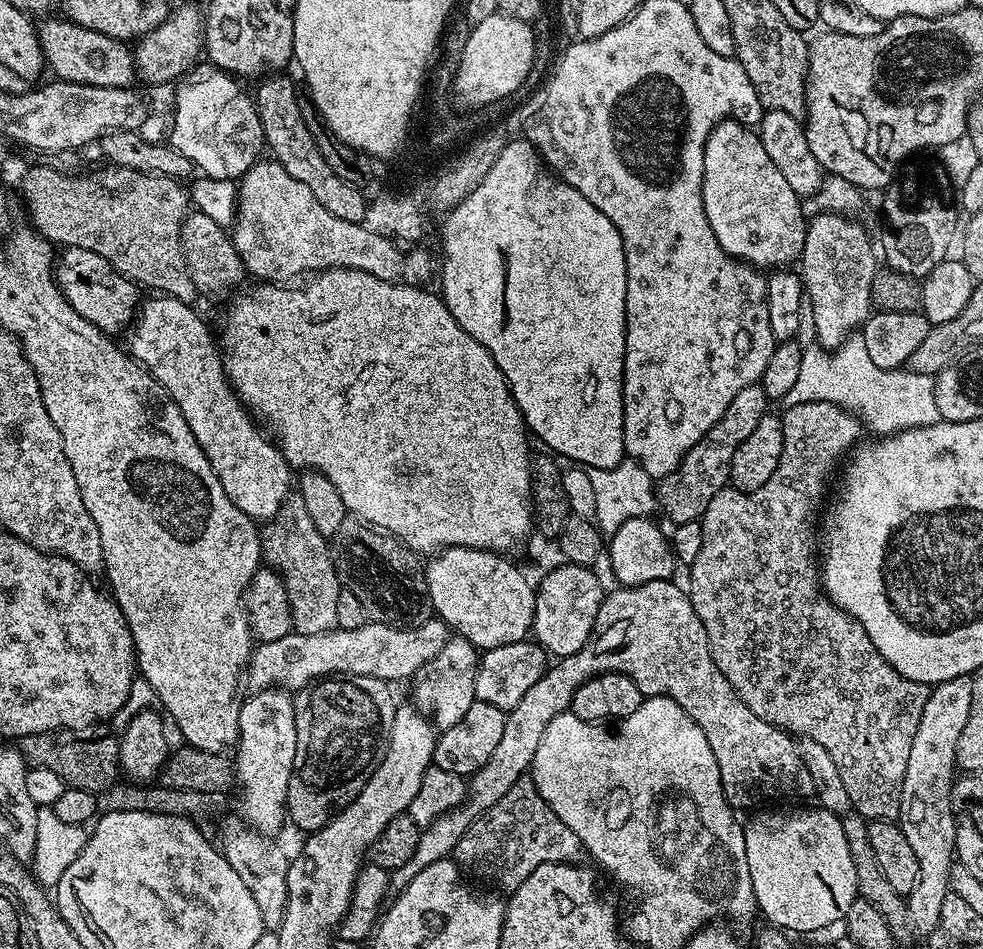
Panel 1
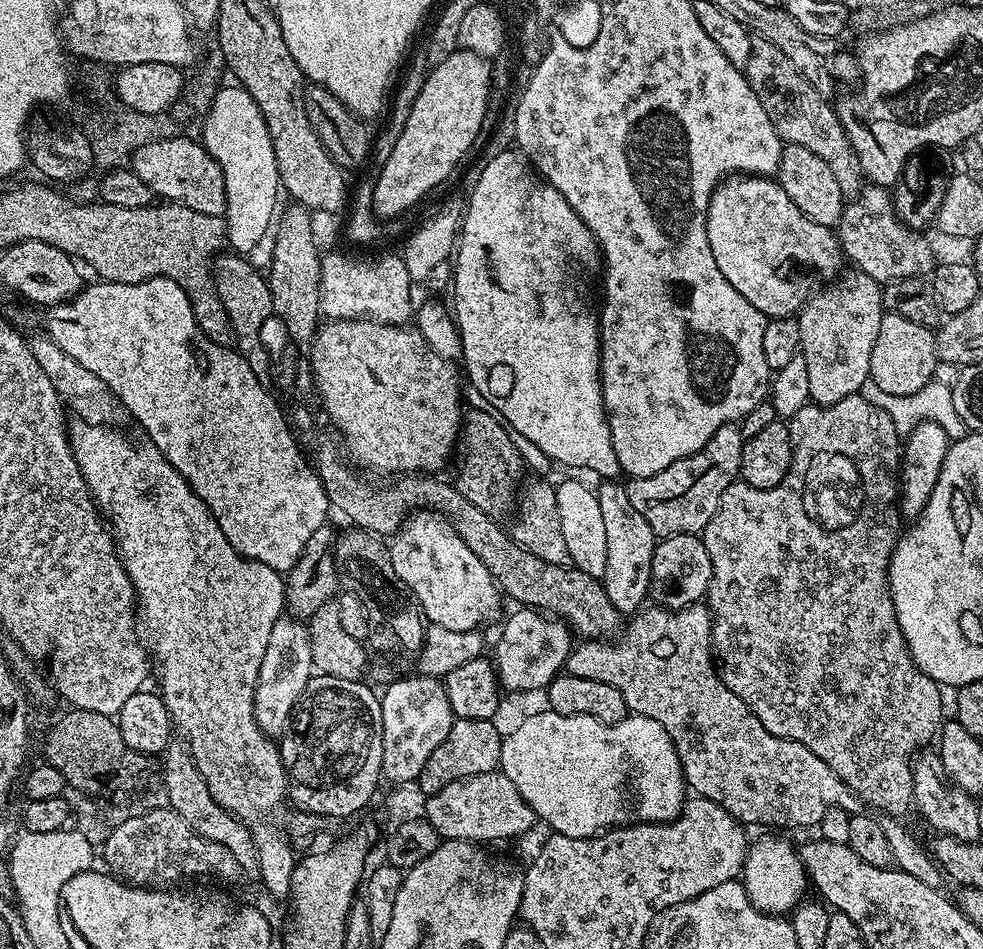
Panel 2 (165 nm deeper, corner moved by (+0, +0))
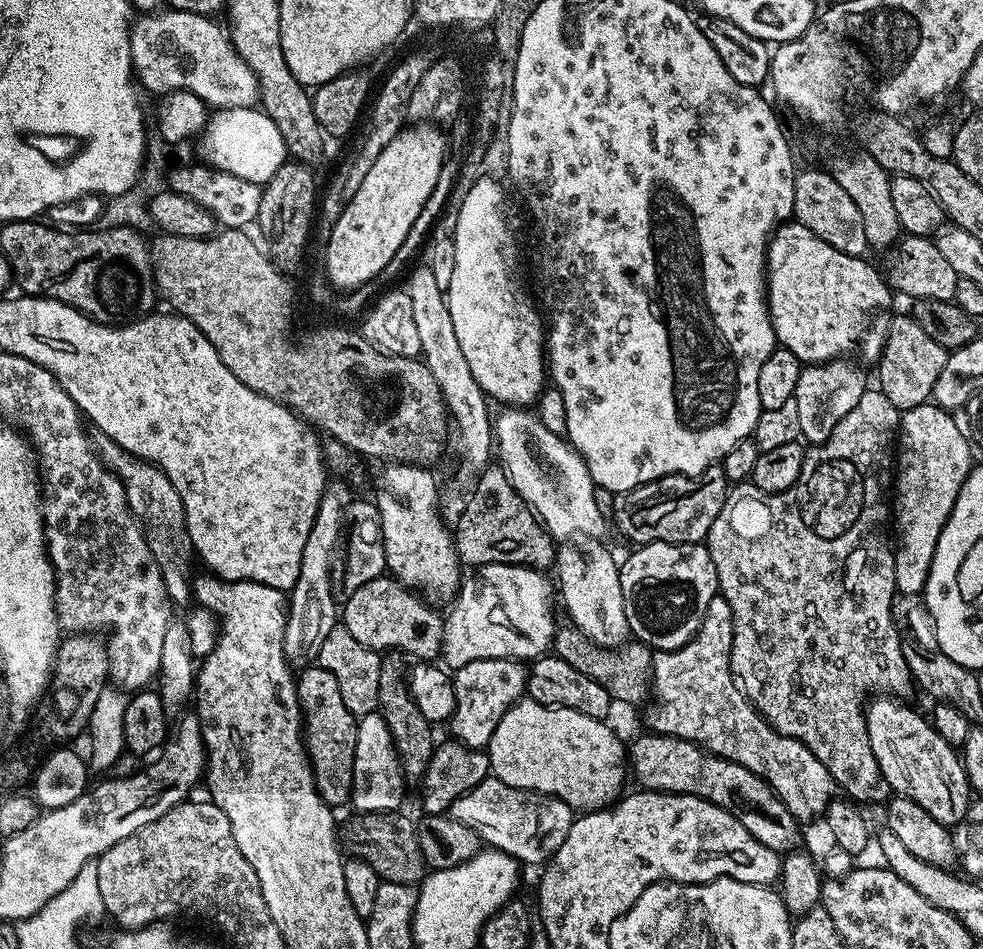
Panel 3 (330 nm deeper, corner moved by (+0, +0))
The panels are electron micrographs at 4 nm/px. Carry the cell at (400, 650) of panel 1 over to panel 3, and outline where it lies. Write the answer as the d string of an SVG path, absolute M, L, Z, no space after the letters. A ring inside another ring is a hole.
M482 564L473 572L476 573L469 580L467 577L461 583L460 591L451 601L452 609L446 612L443 663L455 670L466 666L466 662L478 662L486 658L531 662L545 655L553 647L558 627L556 616L552 613L553 581L549 577L548 581L541 569L527 568L524 564Z

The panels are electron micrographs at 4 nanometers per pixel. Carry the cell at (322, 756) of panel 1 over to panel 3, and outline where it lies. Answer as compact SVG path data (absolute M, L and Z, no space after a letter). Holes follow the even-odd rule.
M305 667L296 681L296 693L300 699L302 735L318 794L330 806L347 805L352 790L357 717L353 716L350 710L346 710L346 702L342 702L338 682L334 674L330 674L330 670L325 668Z

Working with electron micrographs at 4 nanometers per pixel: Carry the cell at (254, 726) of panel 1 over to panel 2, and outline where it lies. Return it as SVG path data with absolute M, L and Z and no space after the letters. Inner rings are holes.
M281 615L280 620L274 622L270 642L266 642L266 654L262 658L262 670L258 670L254 690L254 718L265 736L279 738L284 735L288 721L292 719L292 710L313 675L312 647L307 627L291 615Z

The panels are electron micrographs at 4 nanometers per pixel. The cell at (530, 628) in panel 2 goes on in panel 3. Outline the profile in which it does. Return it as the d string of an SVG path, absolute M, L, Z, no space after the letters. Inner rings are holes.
M486 658L478 662L466 662L466 666L455 669L452 689L456 695L456 705L452 711L450 727L459 743L487 749L490 738L502 722L502 714L525 695L528 687L528 668L518 660Z

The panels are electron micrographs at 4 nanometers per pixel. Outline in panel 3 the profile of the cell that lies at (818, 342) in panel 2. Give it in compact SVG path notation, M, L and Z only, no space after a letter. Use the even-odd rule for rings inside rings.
M851 359L830 360L826 364L810 364L800 369L798 386L792 395L798 406L798 426L801 437L809 445L825 444L834 434L834 426L858 406L862 394L866 390L864 372L859 363L851 364Z

